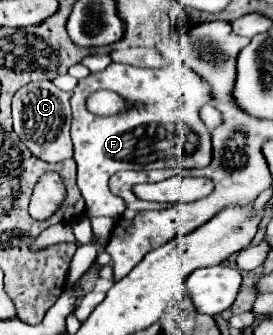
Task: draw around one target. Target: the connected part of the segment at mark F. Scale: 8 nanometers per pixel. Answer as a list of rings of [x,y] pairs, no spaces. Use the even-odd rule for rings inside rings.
[[[109,64],[103,72],[89,74],[87,78],[79,80],[77,88],[71,96],[73,108],[73,124],[71,124],[71,138],[75,146],[75,162],[77,162],[77,186],[85,198],[87,210],[91,216],[121,216],[125,210],[125,200],[111,194],[107,182],[111,174],[119,170],[153,170],[153,168],[201,168],[211,162],[211,132],[199,118],[201,106],[211,102],[211,88],[205,80],[187,66],[181,68],[133,68],[127,64]],[[95,90],[113,90],[123,94],[127,100],[143,104],[141,110],[131,110],[125,116],[95,116],[87,112],[85,100]]]

